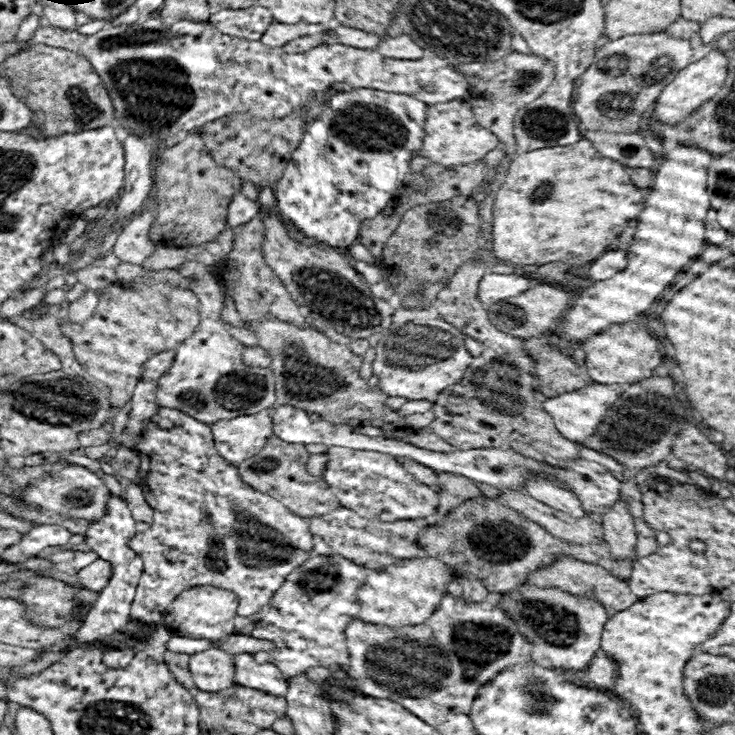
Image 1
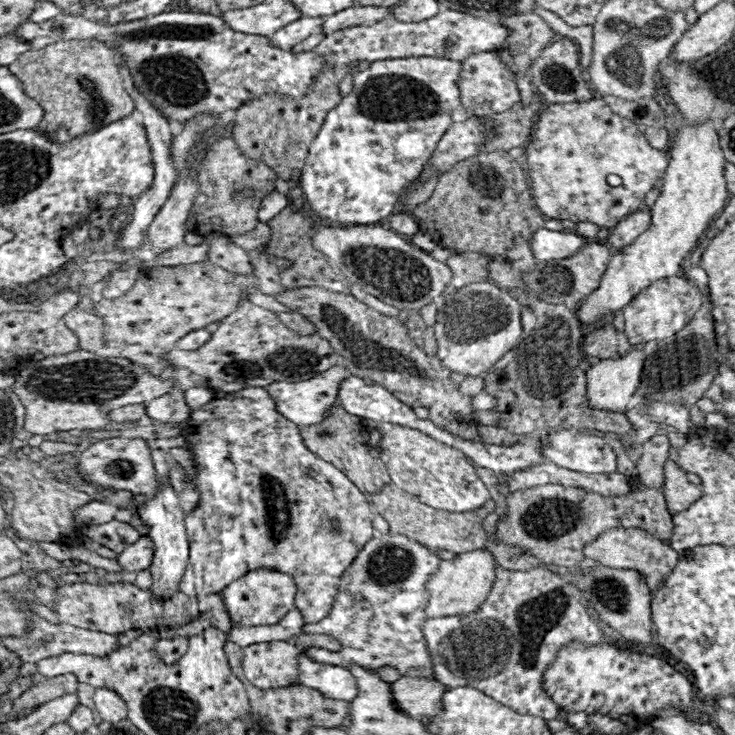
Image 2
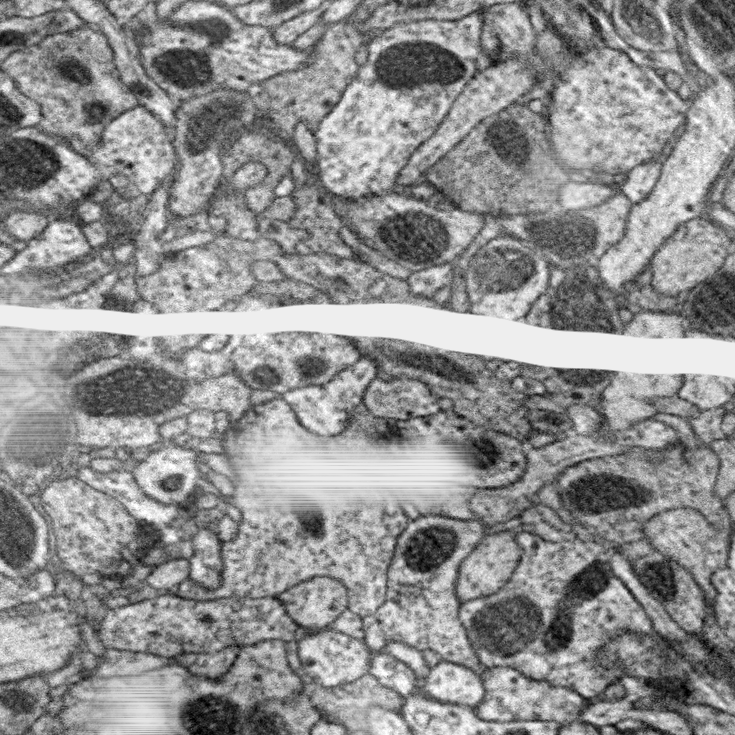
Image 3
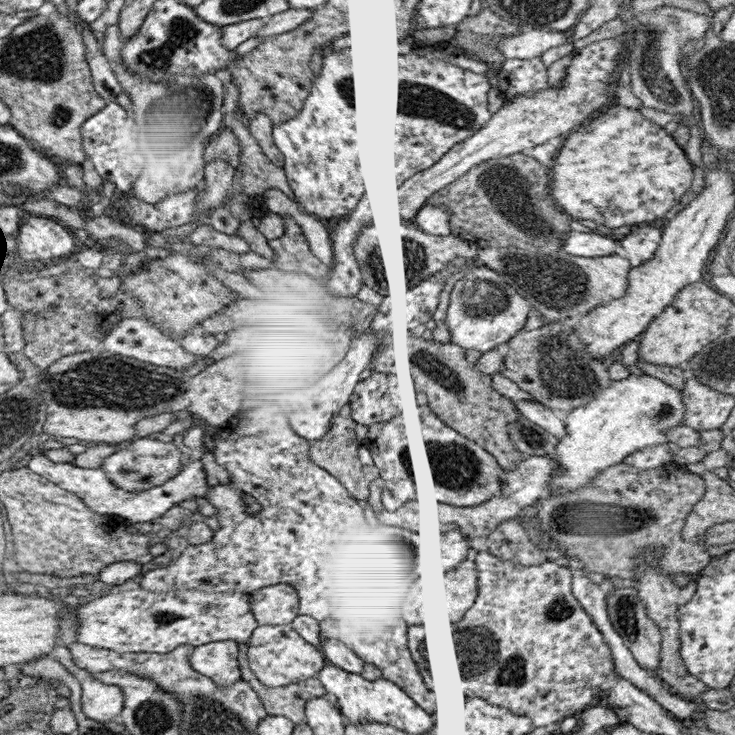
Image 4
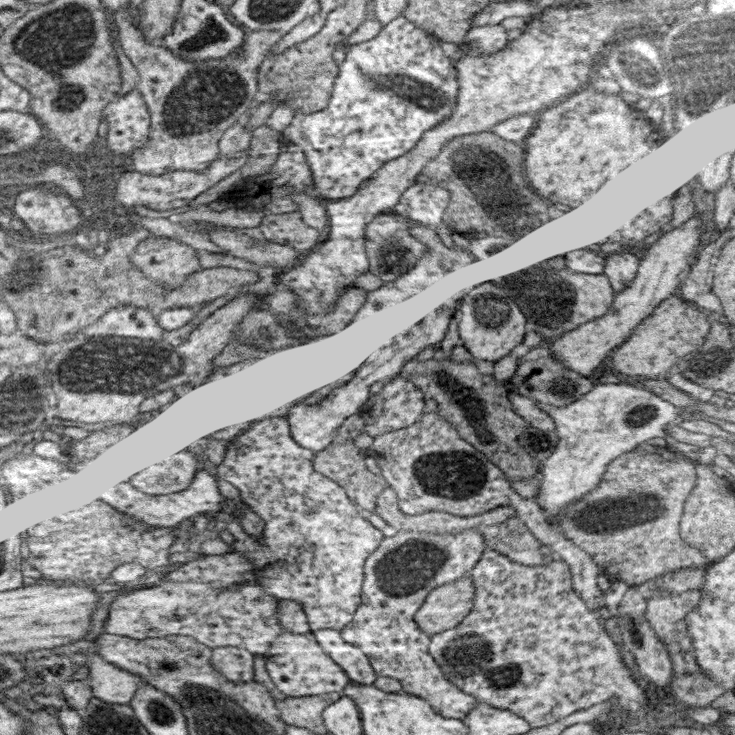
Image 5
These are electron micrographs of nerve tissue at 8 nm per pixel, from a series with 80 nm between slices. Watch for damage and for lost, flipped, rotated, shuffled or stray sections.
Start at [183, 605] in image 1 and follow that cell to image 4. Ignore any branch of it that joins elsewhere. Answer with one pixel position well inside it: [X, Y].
[273, 604]

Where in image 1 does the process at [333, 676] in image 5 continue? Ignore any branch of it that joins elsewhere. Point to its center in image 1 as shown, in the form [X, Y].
[212, 671]

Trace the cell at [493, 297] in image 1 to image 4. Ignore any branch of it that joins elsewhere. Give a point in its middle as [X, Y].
[578, 244]

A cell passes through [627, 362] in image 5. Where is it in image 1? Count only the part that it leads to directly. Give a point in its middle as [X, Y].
[623, 354]

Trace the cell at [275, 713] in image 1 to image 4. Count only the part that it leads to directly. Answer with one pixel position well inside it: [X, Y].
[289, 700]

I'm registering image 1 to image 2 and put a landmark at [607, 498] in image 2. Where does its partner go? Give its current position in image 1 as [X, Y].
[573, 534]

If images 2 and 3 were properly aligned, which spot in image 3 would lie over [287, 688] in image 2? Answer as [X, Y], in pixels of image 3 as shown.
[351, 679]

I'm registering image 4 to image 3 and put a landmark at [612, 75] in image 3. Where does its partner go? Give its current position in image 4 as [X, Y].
[619, 128]

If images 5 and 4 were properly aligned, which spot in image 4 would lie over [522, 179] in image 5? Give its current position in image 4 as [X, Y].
[549, 195]

